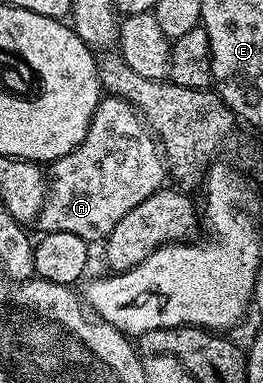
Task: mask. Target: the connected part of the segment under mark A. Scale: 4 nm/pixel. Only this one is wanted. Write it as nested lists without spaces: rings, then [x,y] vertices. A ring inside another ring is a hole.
[[[103,95],[88,134],[76,150],[48,168],[46,201],[36,221],[43,233],[68,231],[87,242],[105,241],[113,227],[168,180],[161,147],[138,110],[119,96]]]

